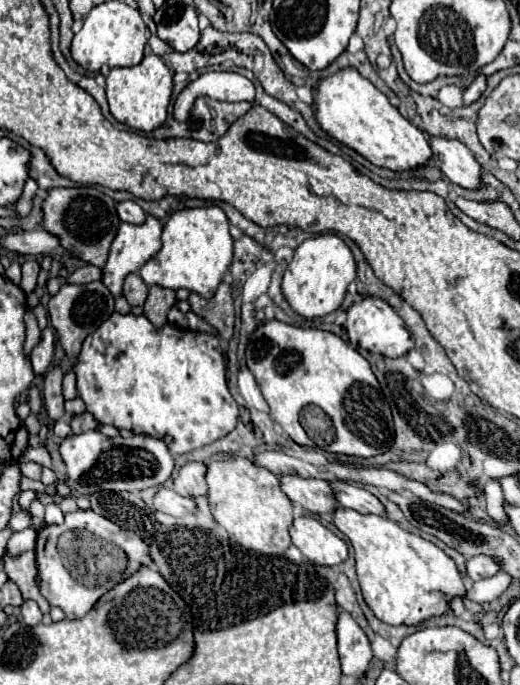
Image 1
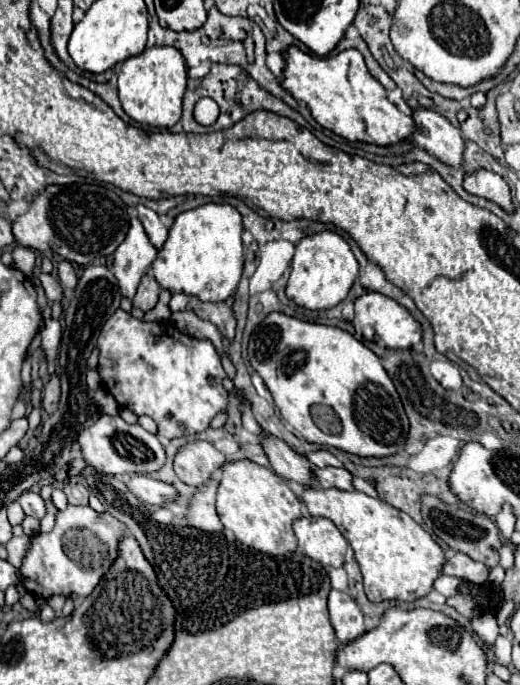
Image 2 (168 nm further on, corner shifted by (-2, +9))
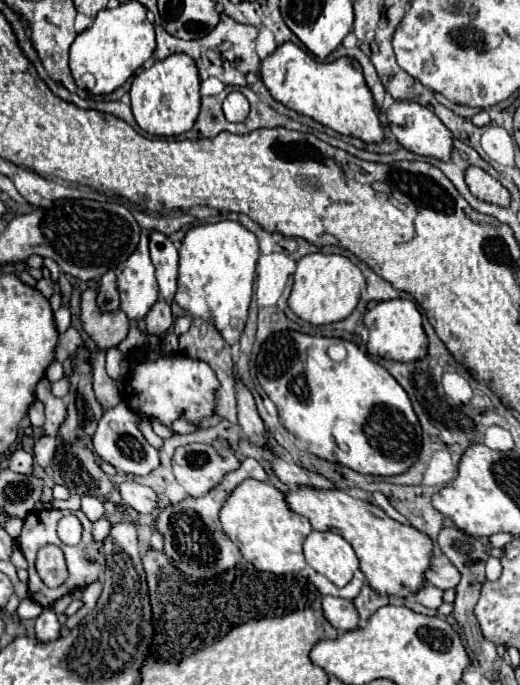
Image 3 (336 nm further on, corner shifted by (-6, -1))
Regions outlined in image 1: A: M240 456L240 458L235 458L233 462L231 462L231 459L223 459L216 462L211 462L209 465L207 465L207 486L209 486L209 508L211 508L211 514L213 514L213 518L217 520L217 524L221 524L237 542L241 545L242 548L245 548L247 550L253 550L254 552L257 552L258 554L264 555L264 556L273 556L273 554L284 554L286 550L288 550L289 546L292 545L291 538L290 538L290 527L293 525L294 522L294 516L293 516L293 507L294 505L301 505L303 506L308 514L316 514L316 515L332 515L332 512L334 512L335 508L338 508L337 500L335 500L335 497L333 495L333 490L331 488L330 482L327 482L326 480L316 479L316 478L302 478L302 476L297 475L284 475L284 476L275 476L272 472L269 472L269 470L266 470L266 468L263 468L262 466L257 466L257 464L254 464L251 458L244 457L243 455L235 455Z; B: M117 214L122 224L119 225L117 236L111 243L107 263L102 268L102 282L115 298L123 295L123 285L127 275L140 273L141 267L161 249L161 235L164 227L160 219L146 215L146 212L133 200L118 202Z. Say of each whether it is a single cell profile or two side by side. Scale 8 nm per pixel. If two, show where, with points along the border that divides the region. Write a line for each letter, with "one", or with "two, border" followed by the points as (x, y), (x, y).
A: two, border (278, 476), (280, 489), (294, 504)
B: two, border (146, 215), (144, 221), (139, 224), (122, 223)

